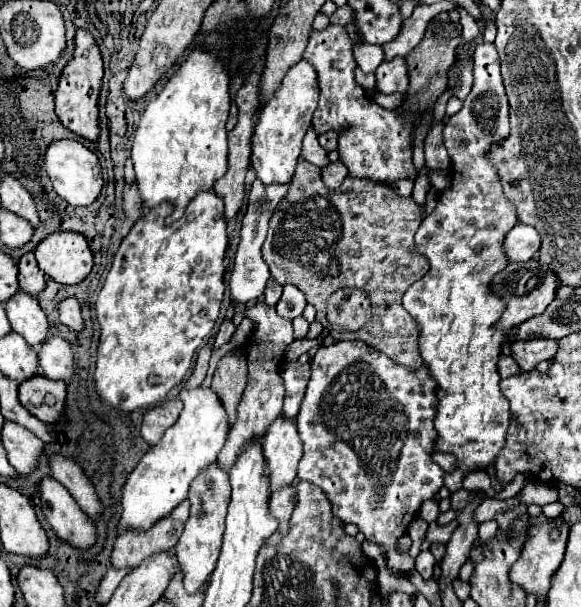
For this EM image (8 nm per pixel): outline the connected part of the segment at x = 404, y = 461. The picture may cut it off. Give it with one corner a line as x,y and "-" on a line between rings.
343,340
321,346
311,358
311,380
297,416
297,432
303,442
297,478
319,486
327,494
335,516
347,524
357,524
367,540
379,542
387,550
389,568
401,576
413,570
415,562
409,554
397,554
397,538
407,532
421,502
433,498
443,484
443,470
431,460
435,386
427,368
413,374
363,340

